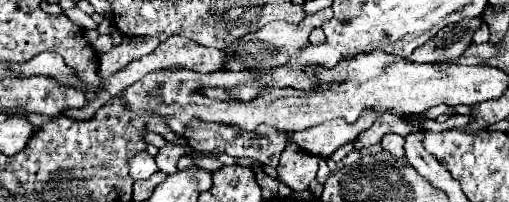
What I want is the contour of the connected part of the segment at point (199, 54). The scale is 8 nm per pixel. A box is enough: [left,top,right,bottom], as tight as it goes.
[64,36,228,120]

